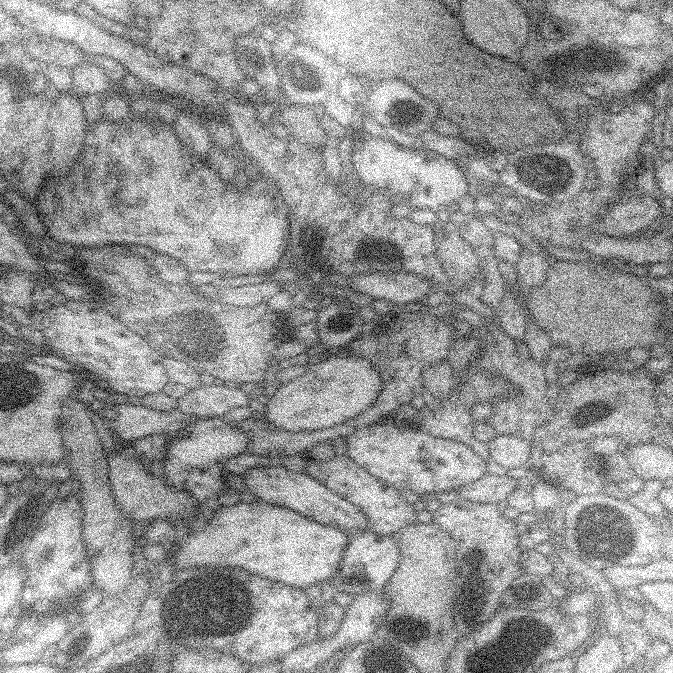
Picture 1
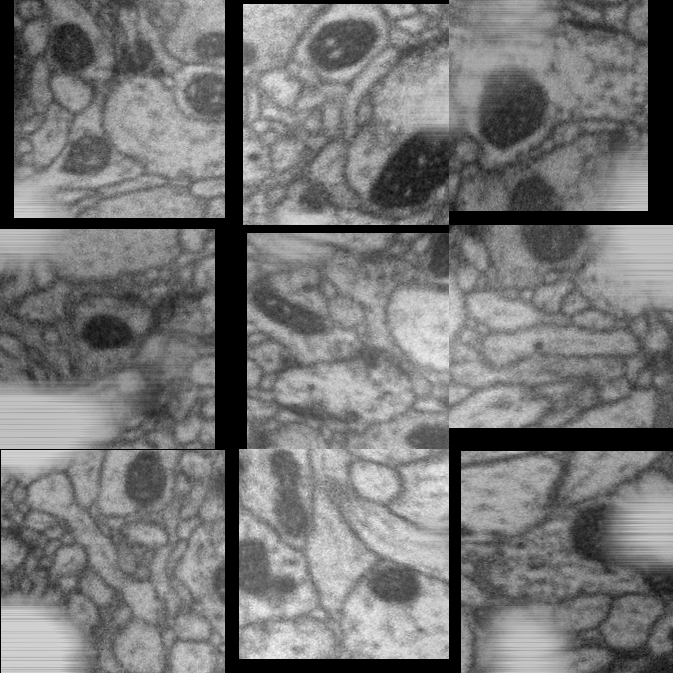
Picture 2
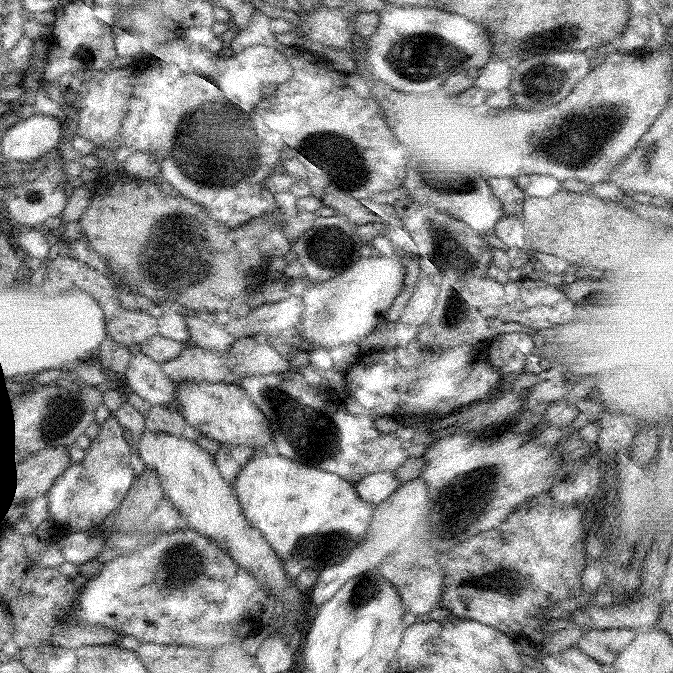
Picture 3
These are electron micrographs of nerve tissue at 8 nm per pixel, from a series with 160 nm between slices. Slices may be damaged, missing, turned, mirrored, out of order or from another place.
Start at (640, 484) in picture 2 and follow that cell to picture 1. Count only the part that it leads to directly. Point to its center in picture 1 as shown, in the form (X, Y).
(107, 627)

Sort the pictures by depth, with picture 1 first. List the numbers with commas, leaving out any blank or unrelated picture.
1, 2, 3

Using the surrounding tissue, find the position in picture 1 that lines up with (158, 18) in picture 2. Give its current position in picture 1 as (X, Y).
(596, 102)

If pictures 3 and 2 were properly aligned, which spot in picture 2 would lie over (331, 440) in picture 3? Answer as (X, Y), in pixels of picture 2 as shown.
(411, 440)

